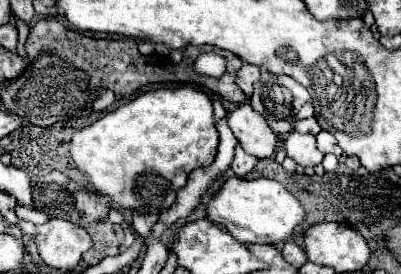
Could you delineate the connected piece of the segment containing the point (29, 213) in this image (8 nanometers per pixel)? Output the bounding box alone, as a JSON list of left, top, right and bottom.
[16,205,48,225]

